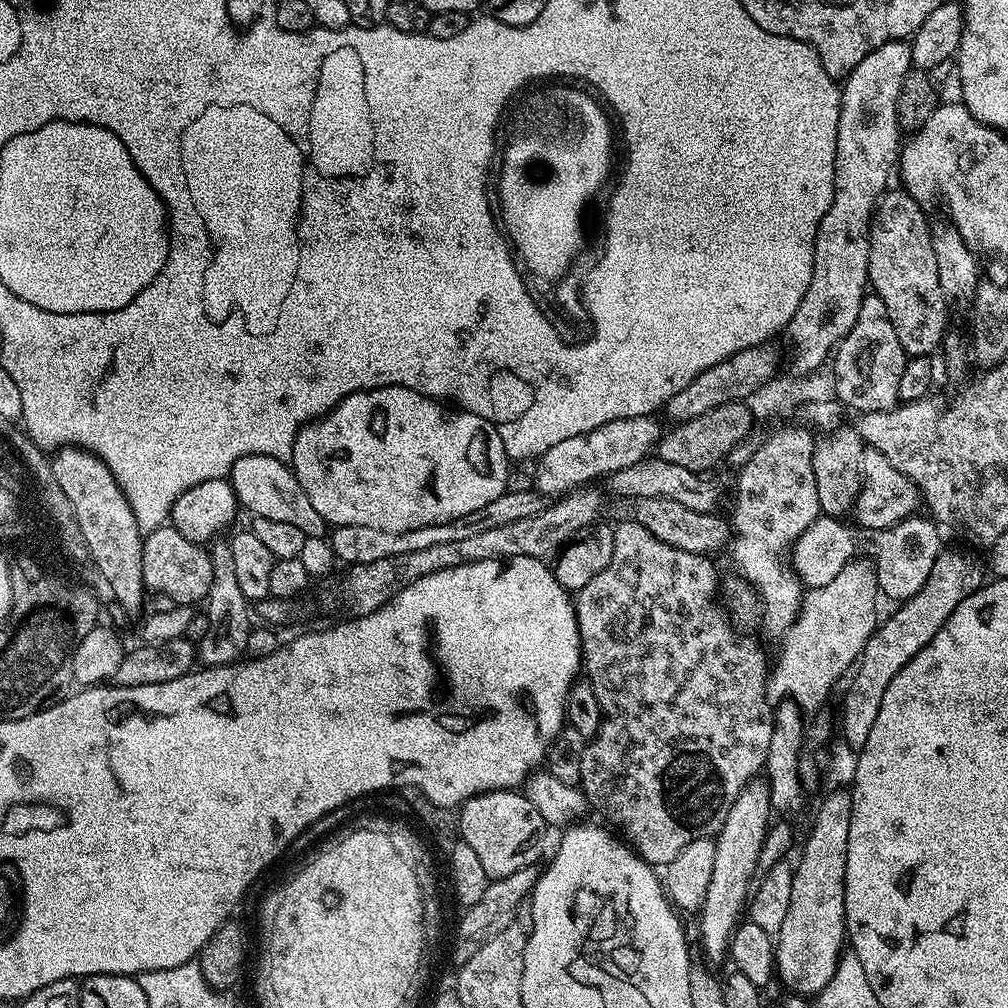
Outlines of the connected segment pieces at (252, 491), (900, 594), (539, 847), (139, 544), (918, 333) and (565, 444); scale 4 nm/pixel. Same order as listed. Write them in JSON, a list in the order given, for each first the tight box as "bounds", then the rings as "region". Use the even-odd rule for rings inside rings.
[{"bounds":[228,455,328,537],"region":[[[247,455],[240,458],[232,467],[228,475],[229,483],[235,491],[239,505],[248,508],[251,515],[278,522],[293,524],[302,530],[304,536],[325,537],[328,532],[328,523],[314,509],[301,484],[298,482],[295,471],[285,462],[268,455]]]},{"bounds":[874,516,942,602],"region":[[[911,516],[901,520],[892,528],[881,529],[875,536],[876,554],[874,553],[875,570],[881,595],[895,602],[908,600],[926,582],[932,566],[942,548],[939,527],[927,517]]]},{"bounds":[458,790,546,879],"region":[[[520,790],[484,792],[470,798],[458,809],[459,839],[464,840],[478,854],[482,870],[492,879],[506,878],[514,870],[539,865],[544,852],[546,823],[534,803],[528,801]]]},{"bounds":[51,446,146,611],"region":[[[69,446],[59,449],[51,457],[51,463],[55,478],[76,511],[77,524],[89,544],[91,563],[96,563],[113,594],[124,600],[130,611],[138,611],[146,597],[144,536],[126,494],[118,486],[114,474],[93,453]]]},{"bounds":[869,188,948,357],"region":[[[892,188],[881,197],[871,226],[869,285],[873,293],[885,303],[887,316],[894,326],[899,344],[909,357],[933,355],[932,352],[939,349],[948,330],[948,301],[942,294],[941,282],[938,279],[938,260],[934,255],[932,228],[924,212],[925,209],[908,192],[902,188]]]},{"bounds":[534,415,662,498],"region":[[[651,415],[618,418],[589,432],[574,434],[574,438],[565,438],[563,442],[558,442],[558,446],[550,446],[550,450],[546,450],[546,454],[539,457],[538,463],[535,465],[537,468],[534,488],[545,498],[560,498],[581,486],[591,485],[596,482],[599,476],[601,479],[607,477],[610,472],[626,470],[630,466],[634,466],[639,460],[645,459],[651,453],[648,452],[651,448],[653,451],[654,445],[662,435],[662,428],[659,428],[652,420],[654,419]]]}]

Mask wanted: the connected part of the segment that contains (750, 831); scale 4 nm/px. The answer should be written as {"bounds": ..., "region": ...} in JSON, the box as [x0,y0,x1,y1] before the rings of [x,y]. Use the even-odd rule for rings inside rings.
{"bounds":[698,778,774,964],"region":[[[753,778],[738,794],[734,806],[730,806],[730,814],[726,814],[722,830],[714,837],[714,874],[710,874],[710,886],[706,888],[706,898],[698,910],[698,917],[700,916],[700,944],[704,947],[705,954],[716,964],[723,960],[725,963],[732,931],[741,923],[757,875],[758,854],[773,819],[771,816],[774,816],[772,791],[763,779]]]}

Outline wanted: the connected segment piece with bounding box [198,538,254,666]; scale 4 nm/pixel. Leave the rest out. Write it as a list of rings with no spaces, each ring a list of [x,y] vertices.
[[[224,538],[217,539],[211,545],[210,555],[214,570],[214,578],[207,595],[207,604],[209,604],[206,608],[206,615],[210,618],[210,631],[206,633],[206,638],[198,641],[198,660],[204,666],[235,664],[246,653],[246,638],[250,638],[254,620],[250,615],[250,608],[244,599],[242,589],[238,587],[238,577],[234,574],[234,557],[230,554],[229,541]]]

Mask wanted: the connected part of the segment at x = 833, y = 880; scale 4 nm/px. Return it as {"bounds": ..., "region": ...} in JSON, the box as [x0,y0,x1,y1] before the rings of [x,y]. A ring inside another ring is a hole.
{"bounds":[775,788,852,998],"region":[[[836,788],[830,793],[820,804],[812,822],[808,838],[804,844],[802,854],[799,862],[795,863],[793,889],[790,890],[790,907],[788,913],[786,913],[785,921],[782,922],[782,928],[779,930],[779,934],[775,937],[776,942],[776,971],[777,979],[788,988],[787,991],[794,993],[795,995],[802,995],[806,998],[815,996],[825,988],[826,983],[830,982],[834,976],[834,971],[837,969],[837,963],[840,961],[843,953],[846,937],[847,937],[847,924],[845,922],[845,866],[846,858],[849,852],[849,834],[850,834],[850,818],[852,817],[852,795],[844,788]]]}

